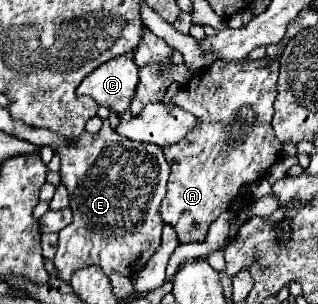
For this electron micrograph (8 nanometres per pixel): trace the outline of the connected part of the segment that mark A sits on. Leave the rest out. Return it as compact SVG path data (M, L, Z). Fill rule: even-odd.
M218 59L184 83L170 101L170 105L182 107L198 119L196 129L164 149L170 163L170 179L160 217L164 225L176 231L178 243L204 241L210 223L230 207L242 185L266 177L270 167L282 157L282 143L278 147L272 129L278 63L264 65L266 59L236 63Z

